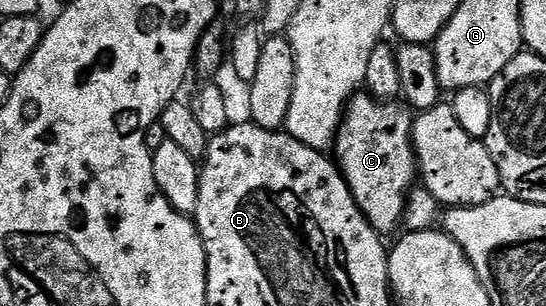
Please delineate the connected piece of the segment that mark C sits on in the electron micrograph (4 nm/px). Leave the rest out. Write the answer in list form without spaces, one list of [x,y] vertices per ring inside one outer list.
[[[373,94],[362,95],[355,95],[346,106],[332,145],[332,156],[364,218],[379,234],[387,234],[403,223],[410,193],[420,176],[418,156],[414,153],[415,117],[405,103],[394,104],[398,102],[387,102]]]

